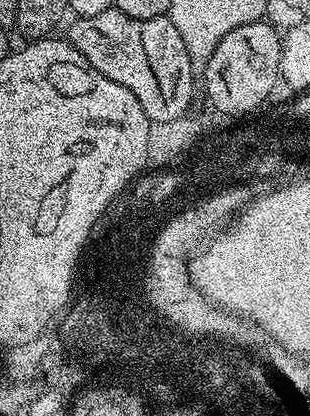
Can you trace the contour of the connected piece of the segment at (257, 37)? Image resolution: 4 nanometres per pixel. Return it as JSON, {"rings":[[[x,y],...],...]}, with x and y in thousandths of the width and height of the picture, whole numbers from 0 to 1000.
{"rings":[[[858,48],[790,55],[777,65],[739,75],[739,84],[726,84],[726,94],[713,94],[713,103],[700,103],[700,123],[687,123],[687,132],[674,132],[674,151],[648,171],[652,212],[655,204],[668,212],[661,231],[687,238],[690,255],[703,264],[745,279],[777,279],[784,264],[810,262],[810,255],[852,245],[868,219],[884,214],[894,197],[903,195],[900,161],[910,120],[913,94],[900,89],[900,70]]]}

